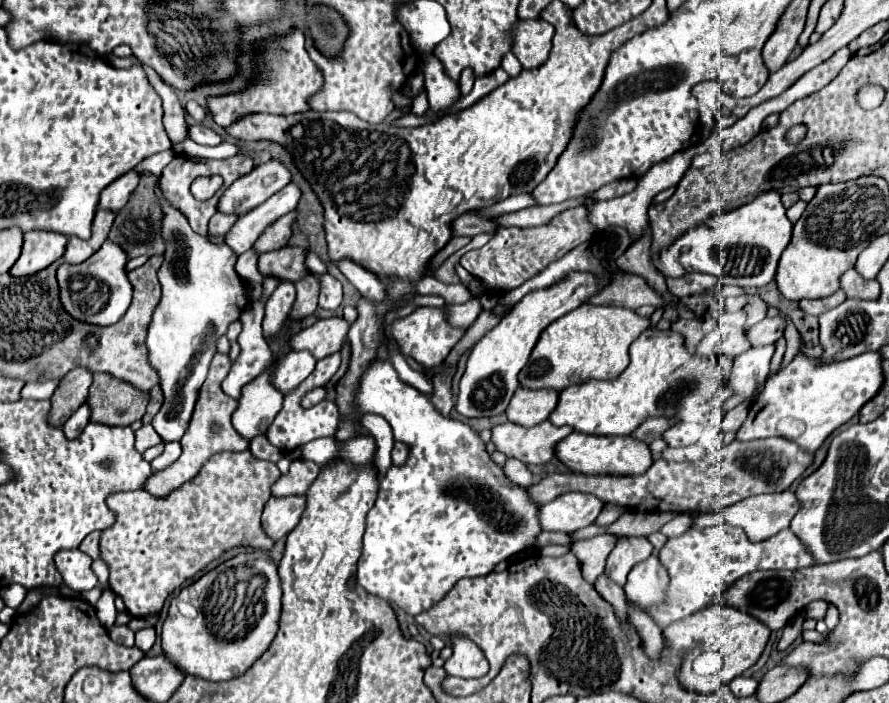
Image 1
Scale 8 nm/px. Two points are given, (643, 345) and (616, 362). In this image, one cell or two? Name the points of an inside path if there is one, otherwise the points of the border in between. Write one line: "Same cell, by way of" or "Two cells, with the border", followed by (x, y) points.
Two cells, with the border (568, 388), (573, 383), (584, 383), (591, 379), (606, 381), (618, 378), (629, 366), (629, 347), (632, 345), (632, 342), (644, 330), (651, 327)

